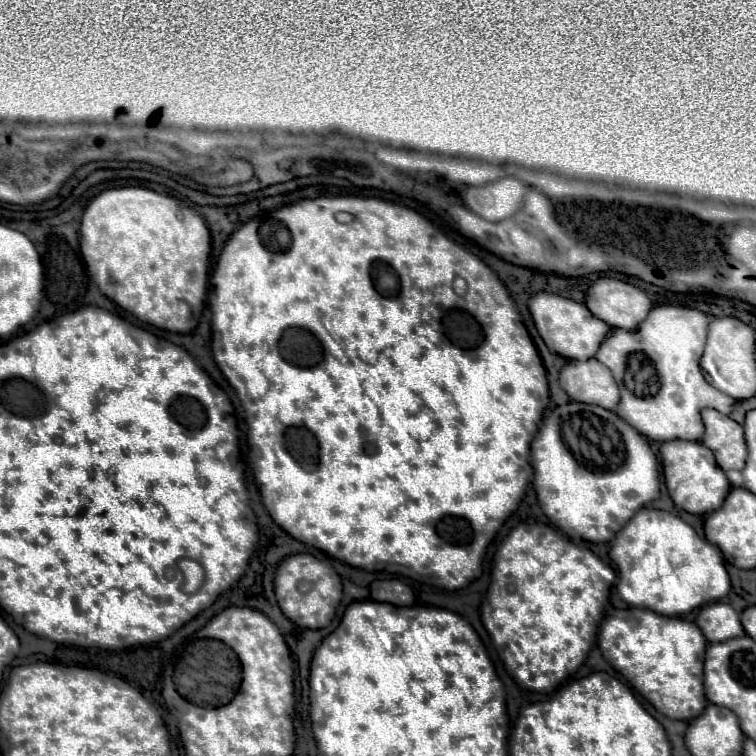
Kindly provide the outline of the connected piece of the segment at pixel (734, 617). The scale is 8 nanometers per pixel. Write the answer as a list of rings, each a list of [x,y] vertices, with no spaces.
[[[727,603],[705,605],[697,615],[697,625],[709,643],[719,643],[745,635],[737,611]]]

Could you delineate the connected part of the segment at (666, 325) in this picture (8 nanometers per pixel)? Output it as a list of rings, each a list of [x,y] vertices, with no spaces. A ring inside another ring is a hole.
[[[657,305],[651,309],[647,321],[639,325],[639,333],[627,333],[625,329],[613,329],[599,347],[595,359],[607,365],[621,389],[621,401],[615,413],[623,417],[633,429],[643,433],[653,441],[671,441],[671,439],[687,439],[701,441],[703,437],[703,421],[701,409],[711,407],[723,415],[729,415],[733,409],[733,399],[719,389],[711,387],[699,367],[699,359],[703,355],[703,345],[707,337],[709,317],[697,309],[677,307],[677,305]],[[645,353],[649,359],[659,359],[659,393],[655,397],[637,397],[627,391],[623,385],[623,375],[627,369],[629,355]]]

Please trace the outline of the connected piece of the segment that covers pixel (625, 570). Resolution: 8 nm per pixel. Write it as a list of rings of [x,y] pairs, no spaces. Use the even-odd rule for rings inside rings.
[[[641,509],[635,513],[615,535],[609,557],[619,575],[619,597],[633,607],[651,609],[659,615],[685,615],[709,601],[725,597],[731,589],[721,551],[699,537],[683,519],[667,511]]]

